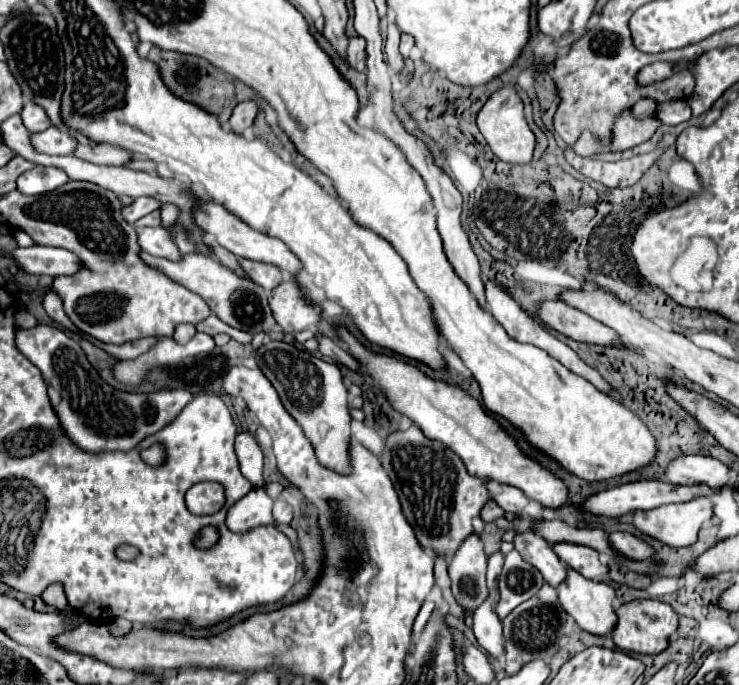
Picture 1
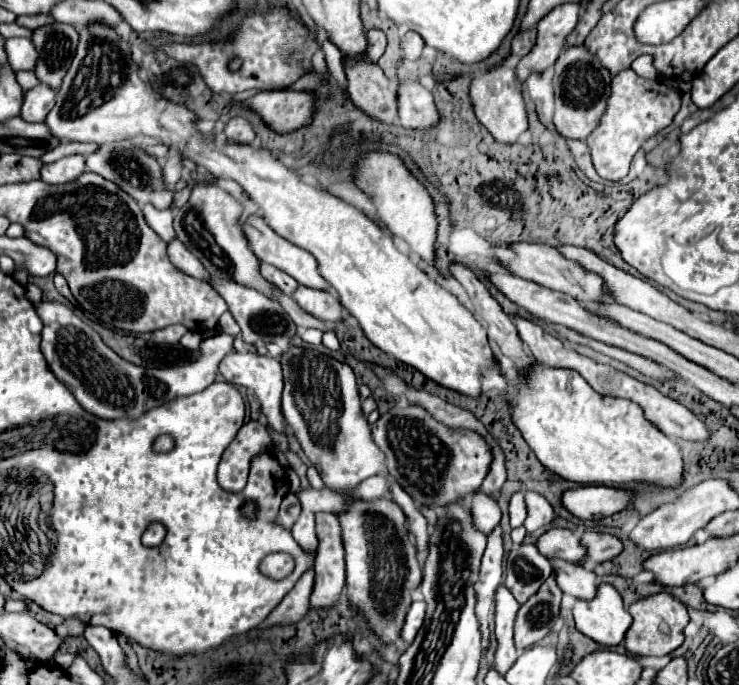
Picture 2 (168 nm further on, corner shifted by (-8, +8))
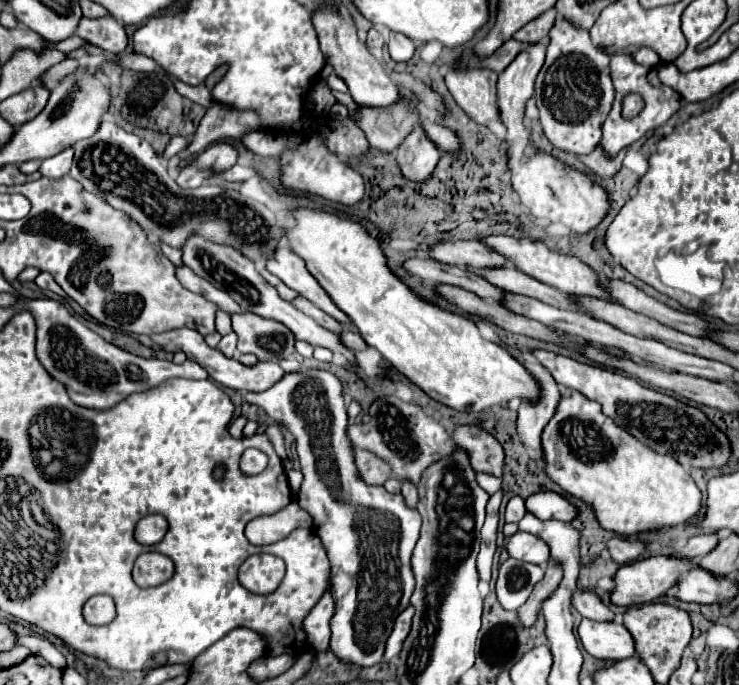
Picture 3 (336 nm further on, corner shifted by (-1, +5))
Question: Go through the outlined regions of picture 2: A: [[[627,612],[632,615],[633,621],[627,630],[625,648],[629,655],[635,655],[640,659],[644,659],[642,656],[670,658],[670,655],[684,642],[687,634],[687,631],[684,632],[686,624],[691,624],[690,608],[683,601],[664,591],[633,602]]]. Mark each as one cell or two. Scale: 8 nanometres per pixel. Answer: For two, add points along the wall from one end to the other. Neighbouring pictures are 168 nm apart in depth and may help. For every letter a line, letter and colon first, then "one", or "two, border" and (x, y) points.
A: one

